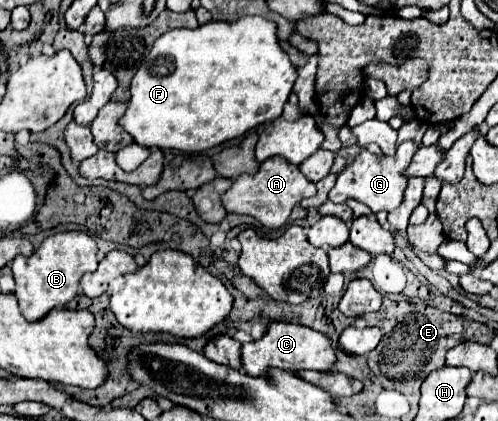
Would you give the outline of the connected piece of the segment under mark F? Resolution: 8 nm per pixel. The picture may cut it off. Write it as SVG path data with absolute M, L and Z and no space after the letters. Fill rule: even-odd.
M247 16L247 18L239 18L235 22L207 22L203 26L197 26L195 30L191 28L175 28L171 32L165 32L163 36L159 36L151 48L151 52L147 54L147 58L143 60L141 68L137 70L133 82L131 82L131 100L129 100L129 108L125 112L125 116L119 120L119 124L133 136L133 140L139 146L147 146L147 148L161 148L161 150L181 150L181 152L203 152L209 150L217 144L223 144L227 140L239 138L243 136L247 130L271 122L275 118L281 116L283 106L293 90L293 84L297 80L297 68L293 66L289 54L279 46L279 36L277 36L277 24L271 20L265 20L261 16Z

